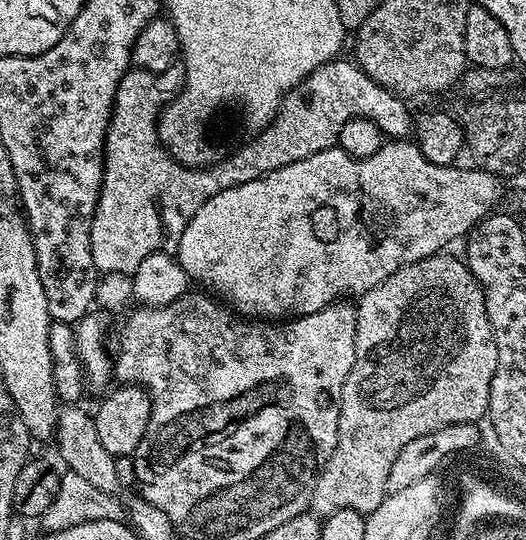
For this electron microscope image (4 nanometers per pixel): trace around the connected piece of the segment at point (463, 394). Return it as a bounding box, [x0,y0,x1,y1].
[311,254,498,518]

